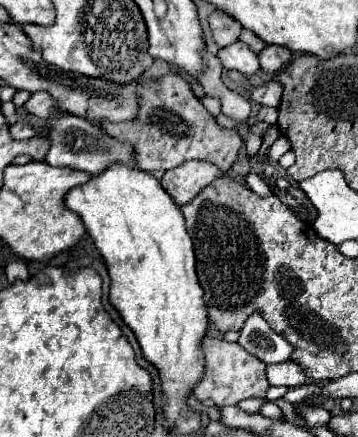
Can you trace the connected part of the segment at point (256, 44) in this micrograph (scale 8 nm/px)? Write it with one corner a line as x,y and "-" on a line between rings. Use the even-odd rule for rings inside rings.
243,29
243,31
241,31
241,41
243,41
243,43
247,43
255,53
263,51
263,47
267,45
267,43
263,43
263,39
259,39
253,31
247,31
247,29

